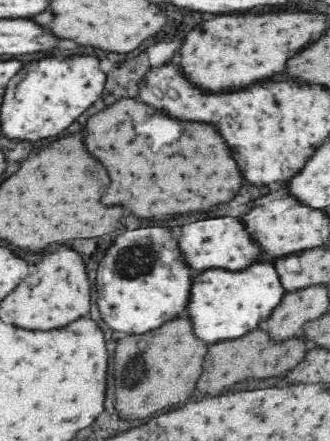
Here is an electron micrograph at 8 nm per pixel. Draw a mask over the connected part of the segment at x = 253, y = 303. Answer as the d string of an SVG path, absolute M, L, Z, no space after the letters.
M255 263L243 271L203 271L193 279L187 303L193 335L207 343L243 337L259 329L261 321L279 305L283 293L277 271L269 263Z

